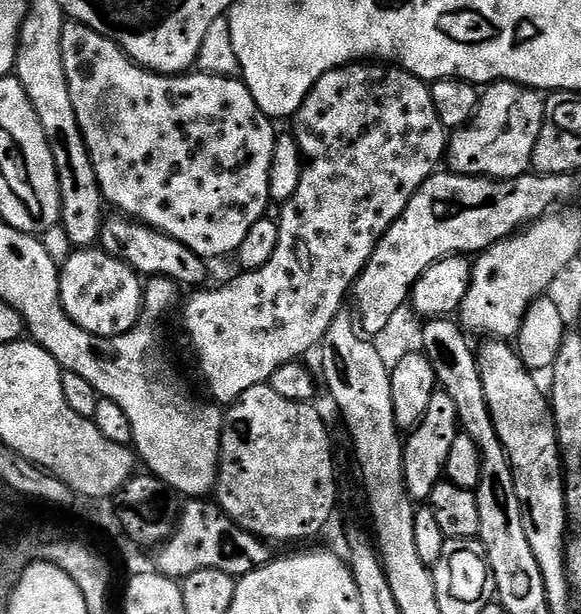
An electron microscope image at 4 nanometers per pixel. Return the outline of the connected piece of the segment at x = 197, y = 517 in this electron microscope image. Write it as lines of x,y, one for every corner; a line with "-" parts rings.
189,501
179,511
176,528
172,535
156,548
157,564
155,570
168,579
182,580
199,569
219,569
240,577
251,573
257,567
272,563
275,555
271,553
270,544
249,531
244,531
230,515
225,514
216,502

